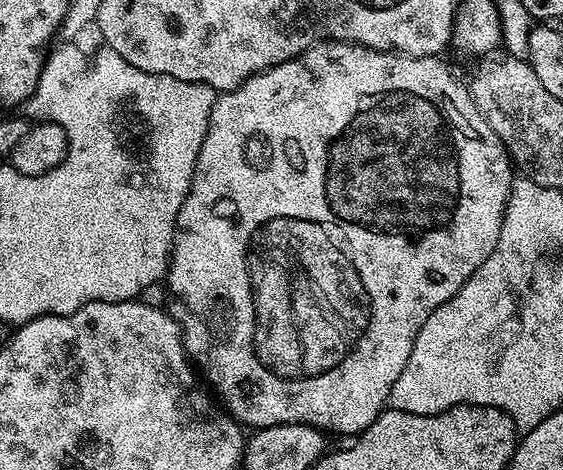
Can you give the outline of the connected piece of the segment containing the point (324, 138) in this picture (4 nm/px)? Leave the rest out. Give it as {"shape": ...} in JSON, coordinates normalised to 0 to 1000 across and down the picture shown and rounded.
{"shape":[[[568,87],[563,96],[554,96],[540,106],[531,121],[485,138],[481,147],[472,147],[467,155],[455,155],[433,177],[419,183],[417,189],[389,196],[380,209],[377,245],[369,262],[369,287],[355,313],[345,377],[337,383],[337,413],[327,423],[327,432],[320,440],[320,457],[313,466],[309,530],[302,536],[302,570],[297,572],[291,591],[291,606],[302,613],[298,664],[320,696],[332,760],[341,764],[343,774],[355,787],[357,800],[364,809],[366,802],[373,809],[371,826],[384,838],[385,851],[393,855],[401,877],[432,909],[453,915],[474,913],[485,904],[552,904],[586,926],[591,921],[623,921],[623,926],[645,921],[687,868],[696,823],[703,815],[703,806],[710,806],[710,798],[732,755],[739,713],[746,704],[746,696],[753,696],[760,670],[767,670],[767,662],[774,662],[774,653],[796,645],[796,636],[803,636],[803,628],[810,628],[810,619],[817,619],[817,611],[824,611],[824,602],[842,583],[845,568],[853,568],[853,560],[860,560],[860,551],[867,551],[867,543],[874,543],[874,534],[881,526],[881,509],[888,509],[899,434],[906,430],[906,404],[917,385],[911,366],[915,368],[915,362],[909,357],[906,328],[888,304],[881,279],[874,279],[874,270],[867,270],[860,245],[853,245],[833,187],[822,174],[819,181],[799,157],[798,143],[778,121],[718,121],[710,113],[680,113],[677,104],[623,96],[620,87]]]}

